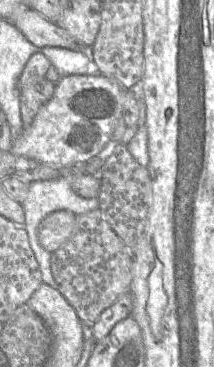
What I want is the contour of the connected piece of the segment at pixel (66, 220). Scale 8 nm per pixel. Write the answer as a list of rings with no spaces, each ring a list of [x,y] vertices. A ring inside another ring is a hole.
[[[68,210],[50,213],[40,223],[38,239],[40,245],[53,253],[62,247],[71,237],[76,223],[76,215]]]

